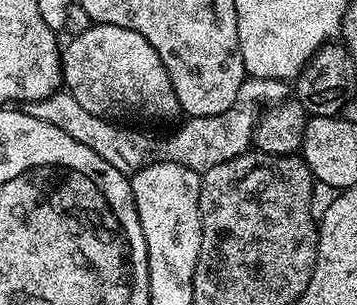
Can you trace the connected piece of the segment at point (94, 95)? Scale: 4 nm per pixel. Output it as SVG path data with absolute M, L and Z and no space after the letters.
M92 23L68 42L69 45L63 46L60 59L62 85L67 93L78 99L78 103L82 103L82 107L86 107L86 111L105 119L120 117L123 113L137 113L140 117L181 116L178 97L174 95L166 67L162 67L162 59L158 59L158 51L154 51L154 47L150 47L150 43L146 43L138 31Z

